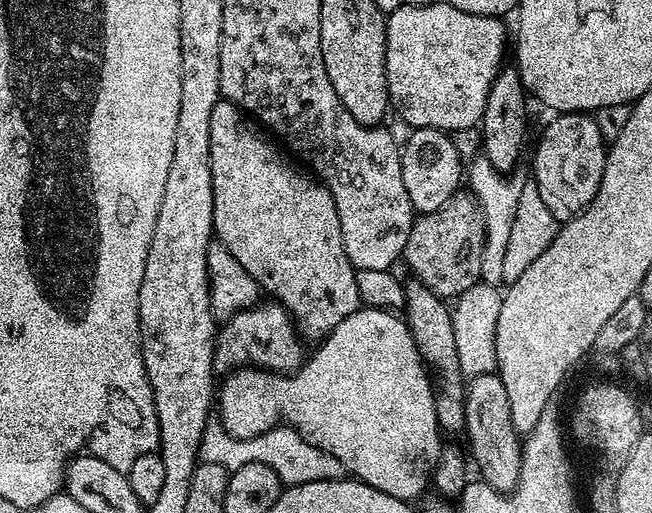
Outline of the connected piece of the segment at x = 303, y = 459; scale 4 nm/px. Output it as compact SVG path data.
M209 422L202 434L200 460L205 464L215 463L229 470L250 462L262 462L278 474L284 486L319 480L343 480L346 476L342 462L338 462L338 458L318 450L318 446L310 446L310 442L306 442L306 438L302 438L302 434L298 434L291 426L277 426L254 438L234 438L225 430L223 424Z

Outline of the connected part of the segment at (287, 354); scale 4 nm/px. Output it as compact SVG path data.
M261 302L234 314L219 325L212 366L220 374L231 374L238 368L249 366L270 372L291 374L306 359L303 343L305 344L305 341L297 329L296 321L281 304Z

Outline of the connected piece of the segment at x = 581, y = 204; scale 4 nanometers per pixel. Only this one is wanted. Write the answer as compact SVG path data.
M561 113L552 119L543 130L532 158L532 180L543 205L558 222L567 222L584 212L597 196L608 146L595 119L587 113Z

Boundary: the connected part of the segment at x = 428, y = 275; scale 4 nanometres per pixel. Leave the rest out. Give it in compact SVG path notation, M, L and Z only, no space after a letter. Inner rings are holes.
M457 190L438 210L417 215L412 221L410 238L404 247L403 263L408 263L411 275L425 284L434 294L445 298L460 296L470 286L481 283L485 275L482 270L482 250L484 249L484 219L475 196L468 190Z

